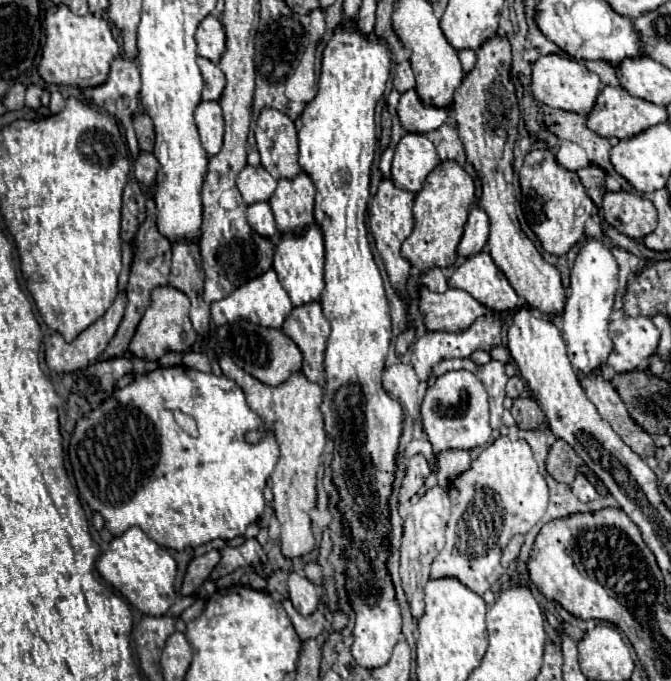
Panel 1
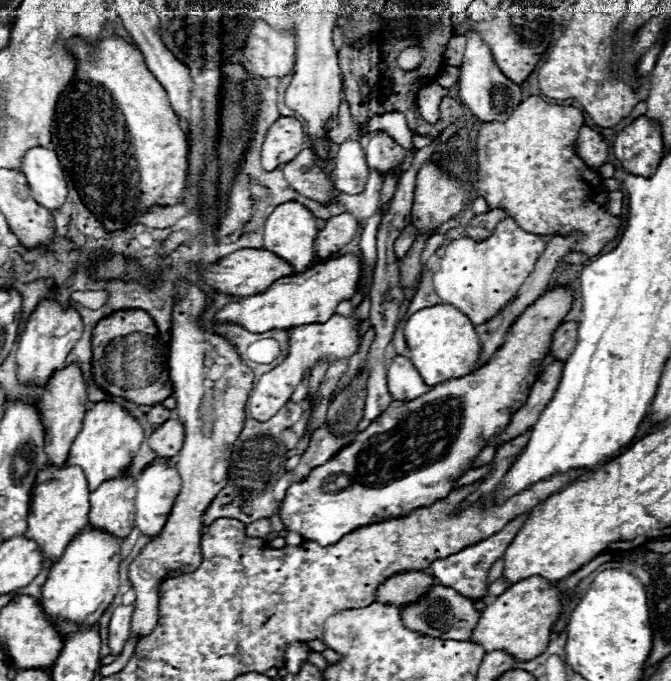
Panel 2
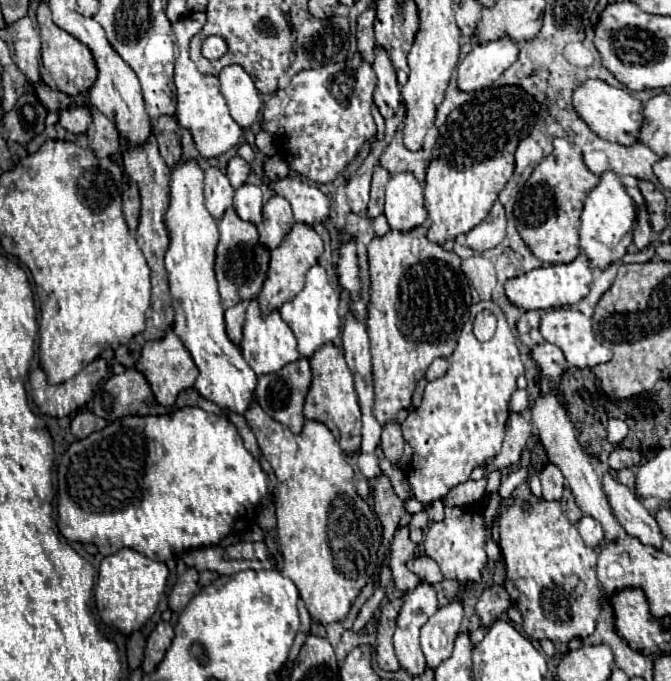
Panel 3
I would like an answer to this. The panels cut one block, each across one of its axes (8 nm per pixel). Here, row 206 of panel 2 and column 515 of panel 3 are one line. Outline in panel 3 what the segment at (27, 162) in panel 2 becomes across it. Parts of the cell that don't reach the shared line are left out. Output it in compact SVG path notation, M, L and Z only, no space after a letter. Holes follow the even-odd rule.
M500 38L482 46L474 46L472 52L460 62L456 86L460 92L474 92L490 86L508 66L518 58L520 46L510 38Z

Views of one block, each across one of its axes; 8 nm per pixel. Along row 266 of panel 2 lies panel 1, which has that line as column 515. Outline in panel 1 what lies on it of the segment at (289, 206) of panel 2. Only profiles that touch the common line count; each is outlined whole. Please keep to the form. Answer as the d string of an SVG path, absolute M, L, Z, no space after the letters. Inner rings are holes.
M488 252L466 258L466 262L460 264L448 278L448 286L466 290L474 300L478 300L492 312L514 310L520 306L518 294L506 280L502 270L496 268Z

